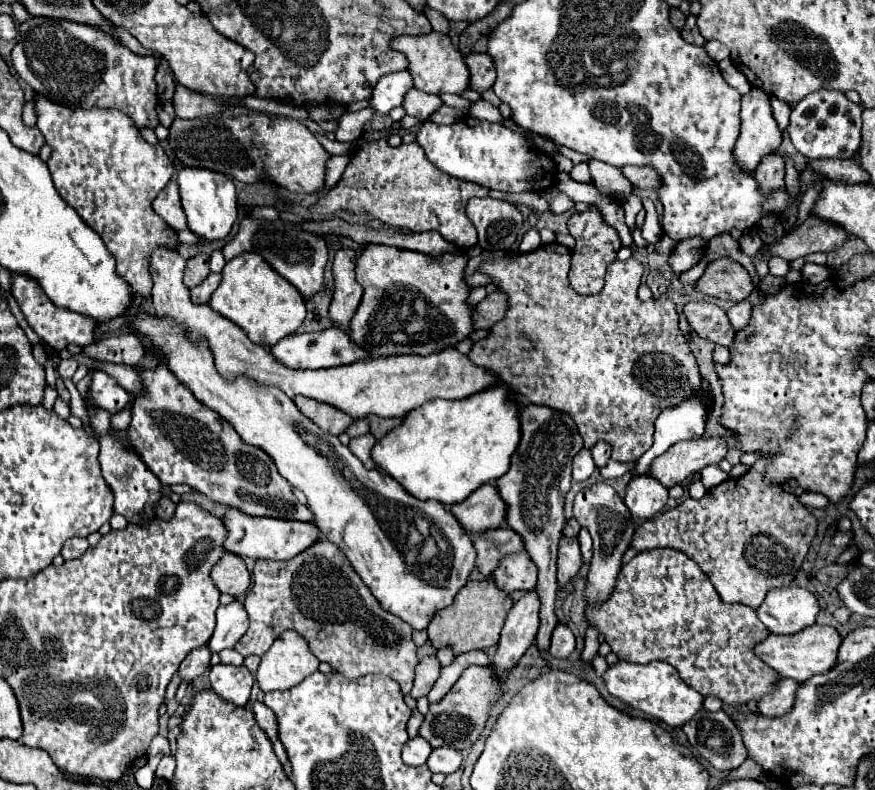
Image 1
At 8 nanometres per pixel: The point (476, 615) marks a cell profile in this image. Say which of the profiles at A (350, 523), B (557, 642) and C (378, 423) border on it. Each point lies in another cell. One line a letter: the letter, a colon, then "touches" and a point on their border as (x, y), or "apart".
A: touches (449, 606)
B: apart
C: apart

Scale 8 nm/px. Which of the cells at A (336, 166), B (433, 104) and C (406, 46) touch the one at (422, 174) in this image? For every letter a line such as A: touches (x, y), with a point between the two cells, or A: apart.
A: touches (344, 170)
B: apart
C: apart

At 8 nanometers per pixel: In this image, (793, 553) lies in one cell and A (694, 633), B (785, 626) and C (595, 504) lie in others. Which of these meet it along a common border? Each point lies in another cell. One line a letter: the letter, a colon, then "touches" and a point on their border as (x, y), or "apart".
A: touches (702, 572)
B: touches (772, 589)
C: touches (631, 538)

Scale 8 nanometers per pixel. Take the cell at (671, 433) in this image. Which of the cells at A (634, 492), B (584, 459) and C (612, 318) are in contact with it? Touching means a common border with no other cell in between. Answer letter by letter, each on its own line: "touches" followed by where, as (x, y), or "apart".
A: touches (640, 476)
B: apart
C: touches (655, 422)

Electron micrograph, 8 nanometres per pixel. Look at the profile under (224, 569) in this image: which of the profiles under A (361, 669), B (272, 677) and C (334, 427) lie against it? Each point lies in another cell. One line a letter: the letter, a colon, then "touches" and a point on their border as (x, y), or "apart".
A: touches (251, 584)
B: apart
C: apart

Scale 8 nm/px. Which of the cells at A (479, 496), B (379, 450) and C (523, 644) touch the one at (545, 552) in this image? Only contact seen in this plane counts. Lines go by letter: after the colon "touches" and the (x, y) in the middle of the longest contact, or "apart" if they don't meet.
A: touches (504, 502)
B: touches (518, 445)
C: touches (539, 613)

